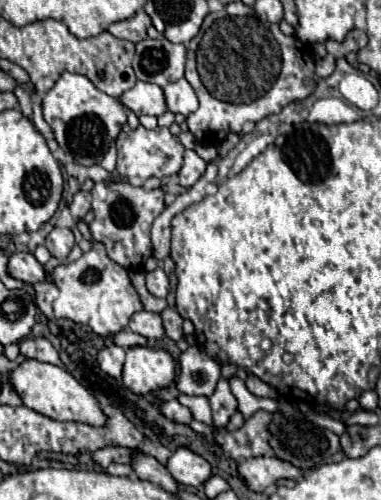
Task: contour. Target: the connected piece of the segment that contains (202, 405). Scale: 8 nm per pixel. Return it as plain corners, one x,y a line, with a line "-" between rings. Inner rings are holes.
179,394
177,400
193,412
195,420
199,420
199,422
203,422
207,426
213,426
211,408
209,408
209,402
207,402
205,396
185,396
185,394

